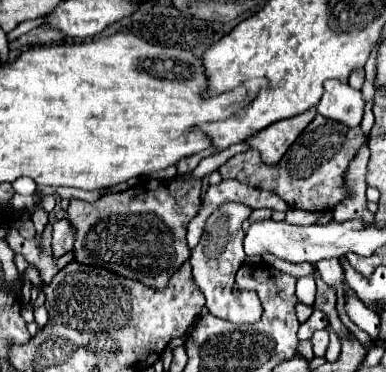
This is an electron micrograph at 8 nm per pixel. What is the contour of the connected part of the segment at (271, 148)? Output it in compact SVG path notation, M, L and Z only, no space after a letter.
M310 109L302 115L290 117L286 121L276 121L272 125L268 125L264 131L246 139L244 143L248 145L248 149L260 151L260 157L266 165L278 165L282 155L298 139L298 135L314 119L314 115L316 115L316 109Z

